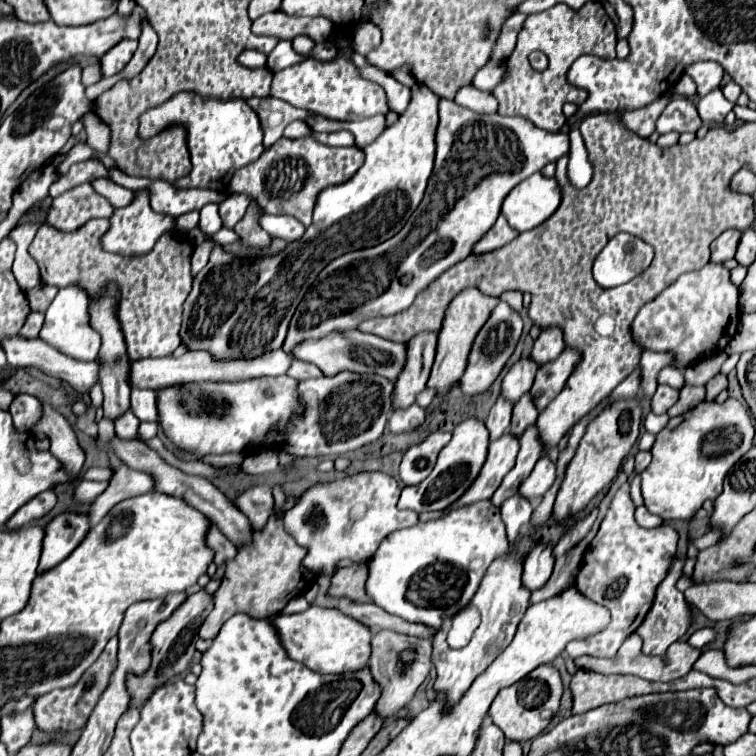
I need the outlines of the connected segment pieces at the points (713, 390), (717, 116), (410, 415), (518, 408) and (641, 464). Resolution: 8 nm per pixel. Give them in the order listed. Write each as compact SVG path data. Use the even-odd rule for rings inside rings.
M719 373L713 379L711 379L705 386L706 396L705 401L712 401L715 397L728 386L727 377L724 374Z
M720 88L712 90L710 94L702 96L698 102L698 114L704 122L714 122L714 124L722 124L724 116L734 108L732 102L728 102L722 94Z
M412 404L408 408L392 408L388 416L388 428L394 434L402 434L402 432L414 430L424 420L426 420L426 412L418 404Z
M524 394L516 404L514 404L514 412L512 412L512 424L510 424L510 432L514 436L520 436L524 432L524 428L528 428L530 424L534 424L538 418L538 410L532 402L530 394Z
M636 452L636 462L634 462L634 476L638 476L638 474L642 474L646 468L648 468L648 464L650 464L650 460L652 460L652 454L650 452Z

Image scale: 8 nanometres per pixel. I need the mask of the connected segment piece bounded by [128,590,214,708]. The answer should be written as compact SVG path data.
M200 590L200 592L192 594L192 596L188 596L184 600L184 604L174 612L174 616L164 620L156 628L156 632L152 636L154 650L152 650L152 666L150 666L150 670L144 676L138 676L138 678L136 676L128 676L128 692L132 694L132 706L136 706L136 708L142 706L156 688L160 688L164 682L168 682L174 676L178 676L178 674L188 670L190 660L194 656L194 644L196 644L198 628L202 626L206 616L212 612L212 608L214 608L212 594L208 594L206 590Z

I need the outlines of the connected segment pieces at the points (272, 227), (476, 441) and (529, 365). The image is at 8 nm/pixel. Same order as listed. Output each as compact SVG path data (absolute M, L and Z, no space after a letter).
M260 214L258 216L258 224L274 238L284 238L288 242L298 240L306 228L292 216L272 216L272 214Z
M474 416L462 420L454 428L452 440L440 452L436 468L430 472L430 476L422 484L406 486L402 490L398 506L404 508L404 510L414 510L418 514L420 512L446 510L448 506L452 506L468 490L468 486L472 486L472 482L480 474L480 468L486 462L486 454L488 454L488 430L486 430L484 422L474 418Z
M530 356L514 362L514 366L508 370L508 374L502 380L502 396L516 402L524 392L532 388L536 370L538 370L538 364Z

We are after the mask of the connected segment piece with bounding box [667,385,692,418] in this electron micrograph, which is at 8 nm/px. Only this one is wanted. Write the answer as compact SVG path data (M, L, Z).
M685 385L681 391L680 396L675 405L673 405L667 412L670 418L682 415L692 408L692 386Z

